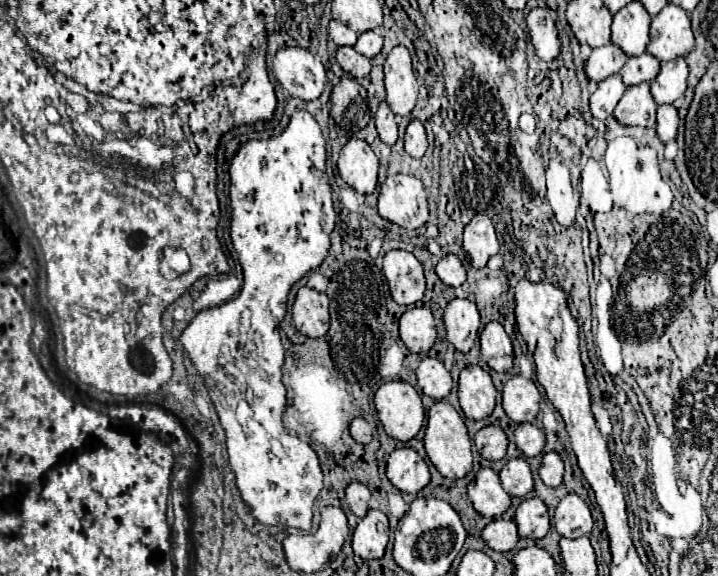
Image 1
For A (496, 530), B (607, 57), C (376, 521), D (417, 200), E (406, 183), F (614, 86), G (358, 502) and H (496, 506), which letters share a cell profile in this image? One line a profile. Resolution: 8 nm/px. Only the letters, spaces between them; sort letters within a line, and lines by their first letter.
A
B
C
D E
F
G
H

